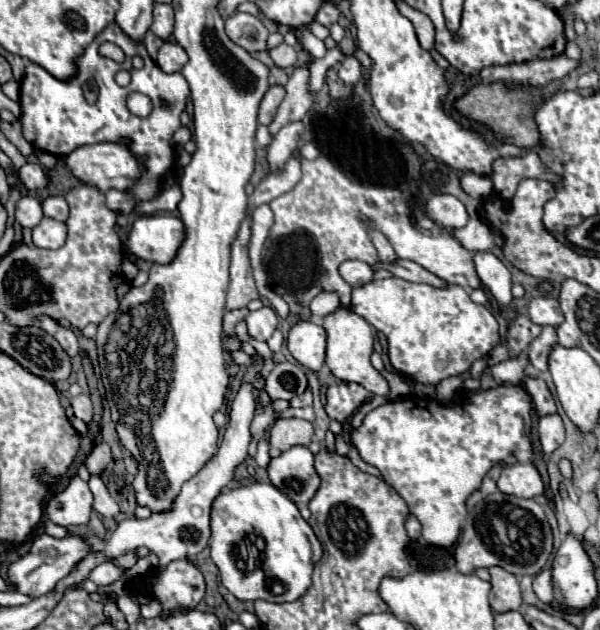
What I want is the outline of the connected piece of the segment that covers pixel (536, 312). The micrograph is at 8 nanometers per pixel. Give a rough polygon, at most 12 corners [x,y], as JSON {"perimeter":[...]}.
{"perimeter":[[553,297],[531,299],[527,315],[535,325],[559,327],[563,311]]}

